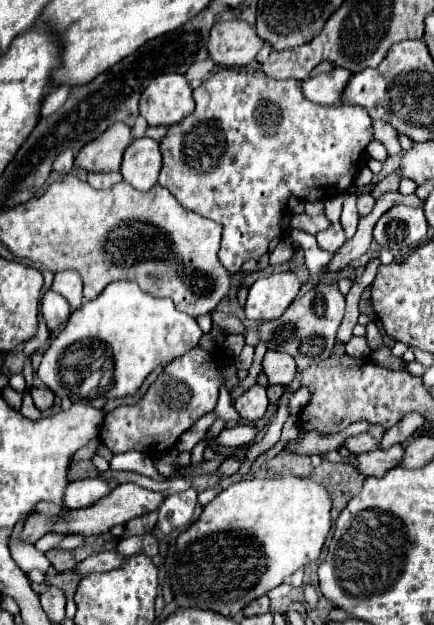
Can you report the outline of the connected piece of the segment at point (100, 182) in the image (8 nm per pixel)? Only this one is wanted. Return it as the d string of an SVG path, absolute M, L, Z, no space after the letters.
M114 171L114 173L88 173L88 183L94 189L110 189L112 185L116 185L120 181L122 181L122 175L118 171Z

